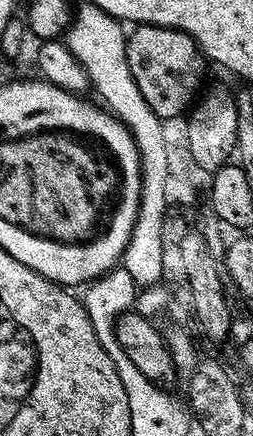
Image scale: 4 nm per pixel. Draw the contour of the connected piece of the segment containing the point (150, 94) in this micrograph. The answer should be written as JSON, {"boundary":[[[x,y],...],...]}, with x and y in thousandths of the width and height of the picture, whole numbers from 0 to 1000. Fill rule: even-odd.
{"boundary":[[[597,53],[534,60],[498,94],[498,138],[506,158],[522,158],[538,204],[553,204],[553,216],[569,232],[585,232],[601,259],[648,278],[696,271],[719,252],[731,257],[802,206],[798,179],[814,172],[814,154],[822,156],[818,138],[775,92],[723,71],[621,62]]]}

